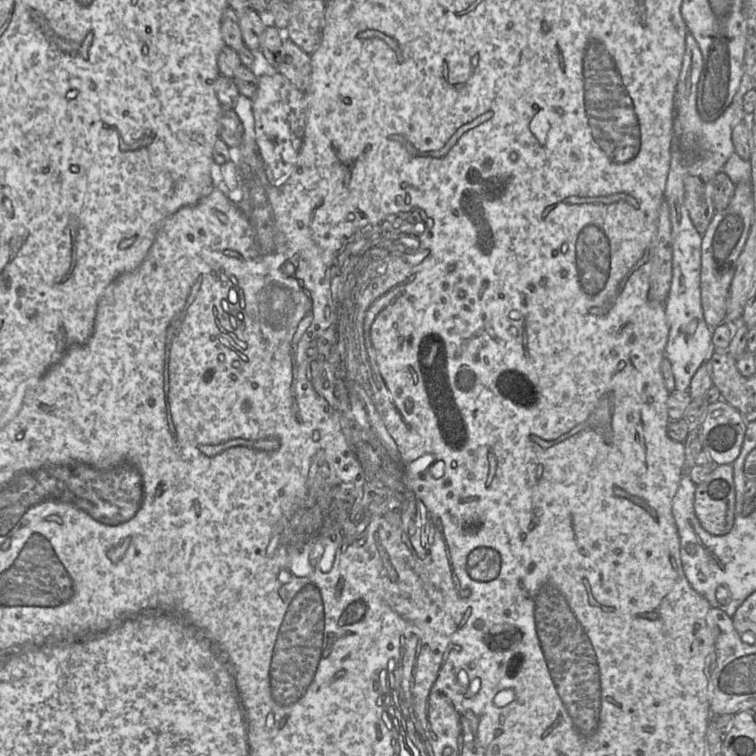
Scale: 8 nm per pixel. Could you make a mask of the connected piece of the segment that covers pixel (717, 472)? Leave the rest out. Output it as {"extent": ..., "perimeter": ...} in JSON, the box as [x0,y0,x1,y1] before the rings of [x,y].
{"extent":[694,464,735,536],"perimeter":[[[731,464],[713,466],[707,479],[696,486],[694,511],[701,526],[710,534],[722,536],[730,532],[735,522],[735,485]]]}

